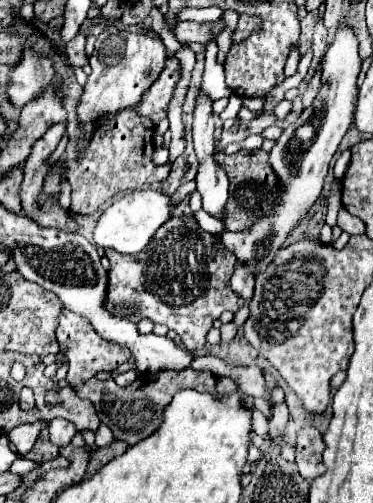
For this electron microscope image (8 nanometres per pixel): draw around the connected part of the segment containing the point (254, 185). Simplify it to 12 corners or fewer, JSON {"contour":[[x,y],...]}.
{"contour":[[266,151],[216,153],[230,179],[224,231],[272,215],[280,195]]}

